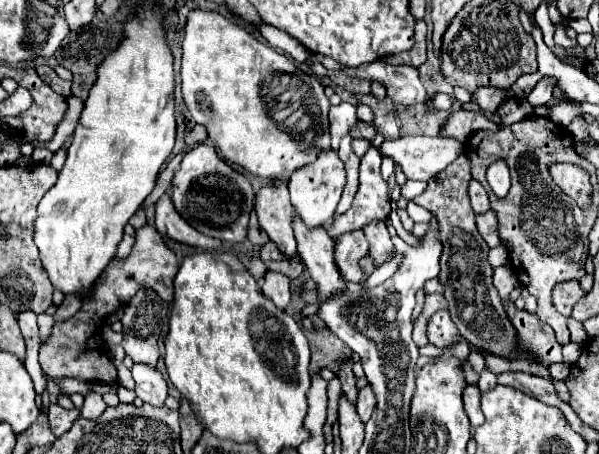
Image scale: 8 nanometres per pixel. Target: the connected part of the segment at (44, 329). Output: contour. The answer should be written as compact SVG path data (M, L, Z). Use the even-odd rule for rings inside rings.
M40 314L40 316L38 316L38 328L40 328L40 340L42 340L42 344L44 344L46 338L50 336L52 326L54 326L54 320L52 320L50 314Z

